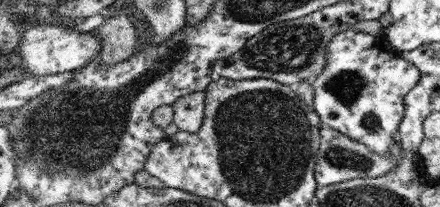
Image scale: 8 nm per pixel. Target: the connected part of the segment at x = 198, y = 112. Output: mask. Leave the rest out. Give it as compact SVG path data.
M199 91L183 95L171 103L173 122L179 131L196 133L205 116L205 92Z

